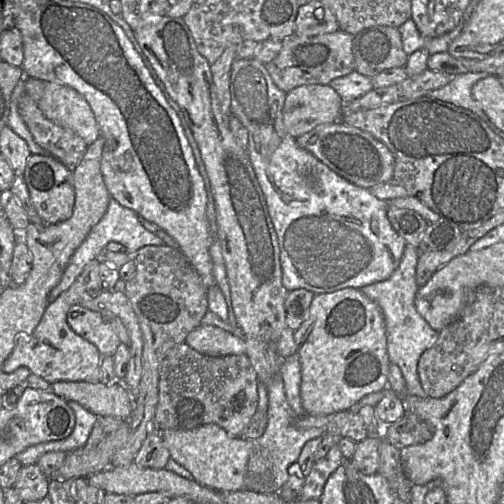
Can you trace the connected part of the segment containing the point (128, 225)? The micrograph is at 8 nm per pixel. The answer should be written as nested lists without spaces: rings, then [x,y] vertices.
[[[111,198],[107,212],[72,256],[61,281],[49,293],[48,302],[53,302],[60,294],[69,289],[91,261],[101,258],[106,246],[111,242],[122,244],[125,252],[130,256],[134,256],[144,246],[164,244],[161,238],[141,224],[140,216],[135,211],[123,207],[114,198]]]

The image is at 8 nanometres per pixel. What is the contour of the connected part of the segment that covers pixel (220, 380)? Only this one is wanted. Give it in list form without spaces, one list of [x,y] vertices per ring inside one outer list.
[[[183,342],[168,351],[161,362],[152,431],[216,424],[231,436],[242,436],[257,411],[258,399],[257,374],[245,354],[208,356]]]

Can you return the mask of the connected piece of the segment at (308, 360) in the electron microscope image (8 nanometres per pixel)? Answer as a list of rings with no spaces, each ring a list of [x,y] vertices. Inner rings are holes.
[[[348,287],[315,295],[294,340],[301,365],[300,398],[307,414],[348,410],[365,395],[389,389],[391,362],[384,315],[360,289]]]

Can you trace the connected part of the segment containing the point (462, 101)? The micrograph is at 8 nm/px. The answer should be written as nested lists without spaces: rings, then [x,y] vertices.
[[[469,72],[454,76],[445,86],[426,93],[426,96],[469,109],[482,118],[487,118],[480,104],[472,96],[473,85],[489,76],[486,72]]]

